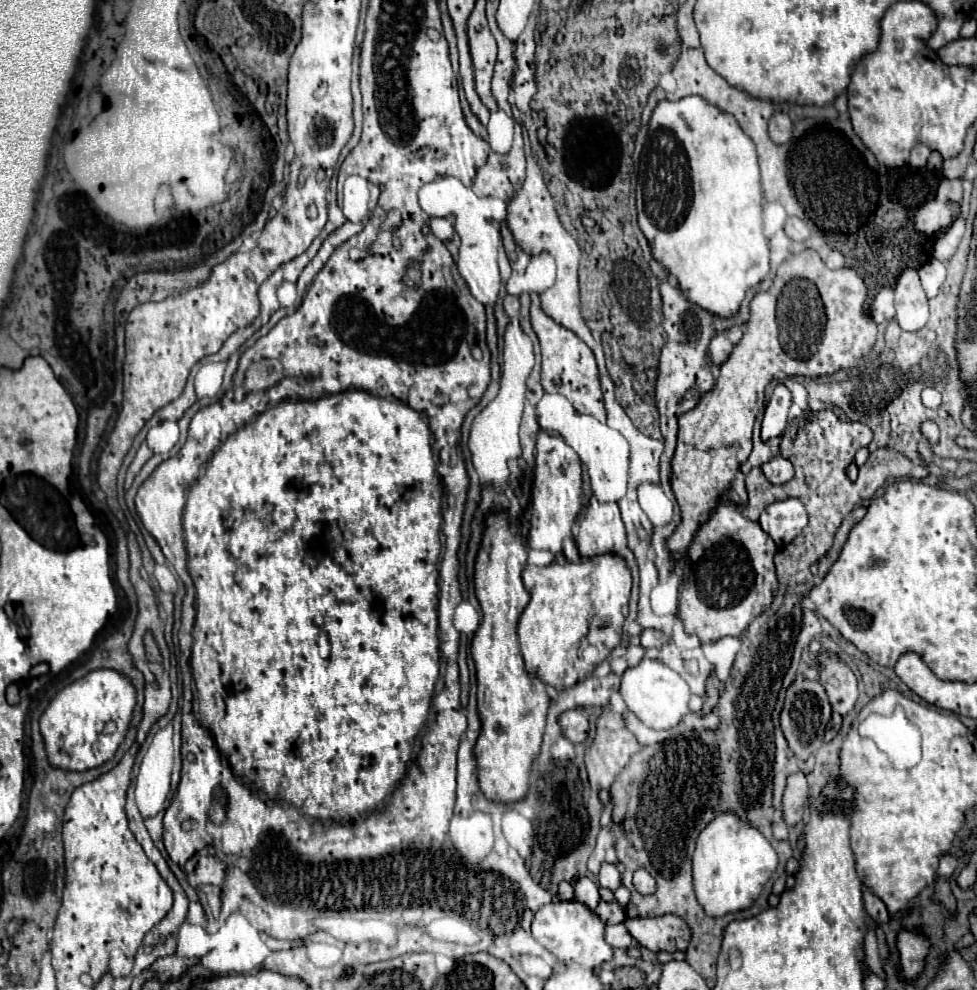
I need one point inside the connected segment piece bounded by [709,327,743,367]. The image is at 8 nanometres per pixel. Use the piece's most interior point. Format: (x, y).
(721, 346)

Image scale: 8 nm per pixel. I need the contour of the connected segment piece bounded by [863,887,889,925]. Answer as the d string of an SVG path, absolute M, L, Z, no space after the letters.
M863 887L863 901L865 901L865 909L869 913L869 917L875 921L875 923L887 923L889 921L889 913L887 913L887 907L883 905L881 899L877 899L869 889Z

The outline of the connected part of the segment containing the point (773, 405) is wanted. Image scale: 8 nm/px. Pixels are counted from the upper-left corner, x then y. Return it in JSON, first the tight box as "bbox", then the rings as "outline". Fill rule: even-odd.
{"bbox":[761,383,791,441],"outline":[[[779,383],[765,407],[765,417],[763,417],[763,425],[761,425],[763,441],[769,441],[785,431],[789,407],[791,407],[791,391],[783,383]]]}

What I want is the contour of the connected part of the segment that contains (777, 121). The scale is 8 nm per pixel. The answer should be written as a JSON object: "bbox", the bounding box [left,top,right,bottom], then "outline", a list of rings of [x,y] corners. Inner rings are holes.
{"bbox":[769,113,793,145],"outline":[[[775,113],[771,117],[771,121],[769,121],[769,137],[777,145],[785,145],[785,143],[789,143],[789,139],[793,139],[793,123],[791,123],[789,115]]]}

